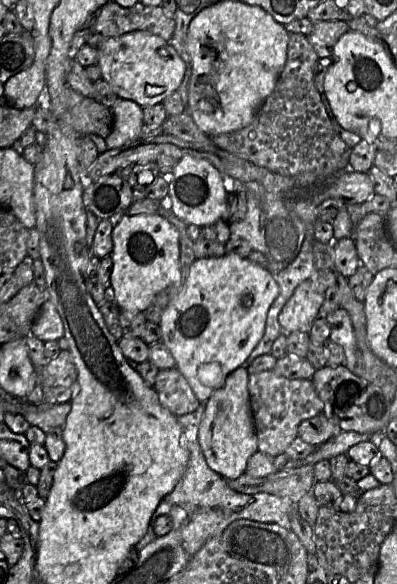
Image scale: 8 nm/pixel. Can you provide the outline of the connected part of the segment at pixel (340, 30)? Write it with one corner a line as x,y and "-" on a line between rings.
341,20
313,22
311,33
307,36
310,44
319,58
333,60
333,47
349,27

